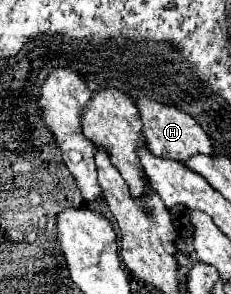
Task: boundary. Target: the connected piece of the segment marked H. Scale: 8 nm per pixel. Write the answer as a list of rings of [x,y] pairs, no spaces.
[[[138,99],[136,101],[138,109],[140,109],[140,117],[142,117],[142,133],[148,141],[148,149],[152,151],[152,155],[156,157],[164,157],[164,159],[174,159],[180,163],[186,163],[190,157],[194,155],[214,155],[212,149],[212,141],[210,137],[202,131],[202,127],[184,111],[172,107],[172,105],[162,105],[156,103],[152,99]]]

